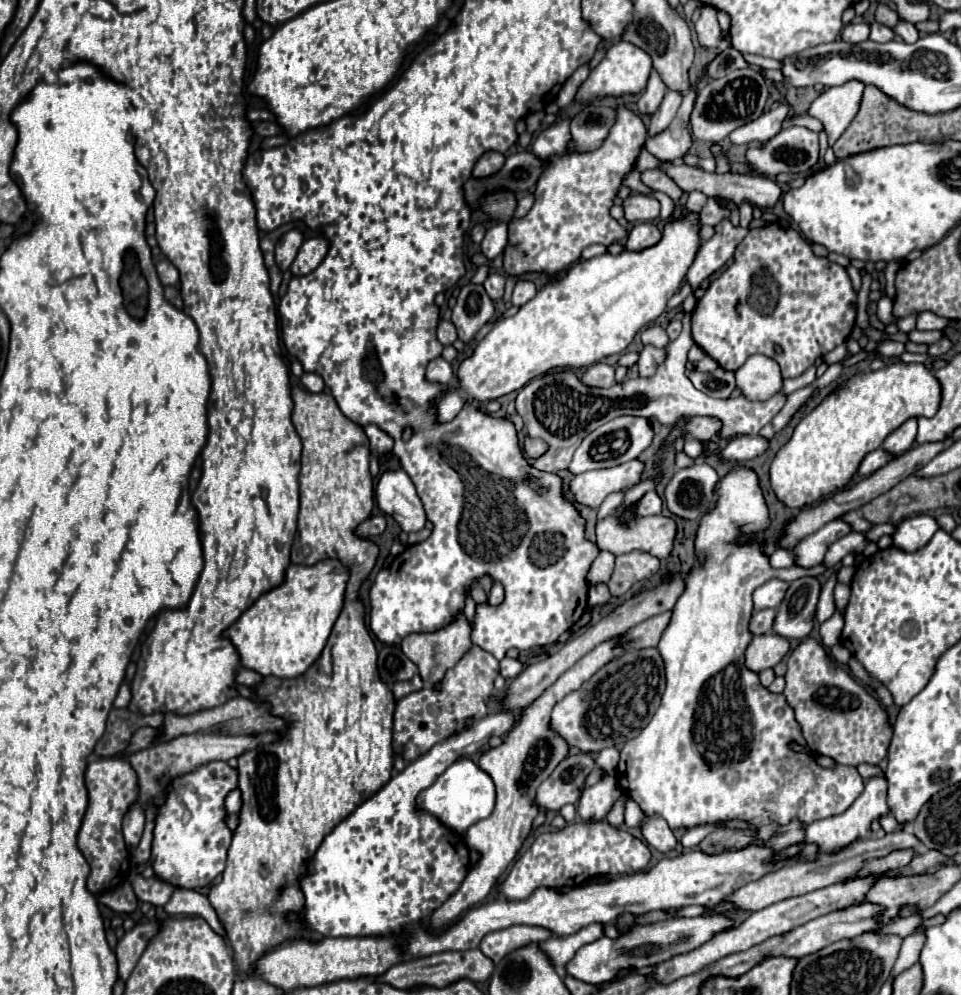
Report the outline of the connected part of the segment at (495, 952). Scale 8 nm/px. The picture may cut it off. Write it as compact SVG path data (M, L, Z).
M509 926L505 930L497 930L487 934L481 944L479 950L489 956L493 960L493 964L501 962L509 952L529 944L529 942L543 942L551 938L551 932L547 932L545 928L537 928L537 926Z

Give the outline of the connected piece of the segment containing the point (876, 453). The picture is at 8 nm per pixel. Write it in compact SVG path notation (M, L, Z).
M879 448L879 450L873 450L873 452L869 452L869 454L863 458L857 474L859 474L859 476L869 476L869 474L873 474L875 470L879 470L881 466L885 466L891 458L893 458L893 456L887 454L885 450L881 450L881 448Z

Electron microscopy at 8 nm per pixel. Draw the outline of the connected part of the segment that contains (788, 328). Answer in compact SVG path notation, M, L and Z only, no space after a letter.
M767 224L763 228L749 230L743 242L735 250L735 262L717 276L707 288L705 296L693 310L693 340L725 370L737 370L753 354L763 354L781 366L781 376L797 378L815 360L835 346L843 344L853 326L857 312L857 294L843 266L815 256L809 242L793 228L779 224Z

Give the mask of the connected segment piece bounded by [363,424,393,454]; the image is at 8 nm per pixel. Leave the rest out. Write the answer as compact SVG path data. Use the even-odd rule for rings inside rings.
M369 424L369 426L363 426L365 434L369 436L371 440L371 448L377 452L377 454L385 454L385 452L391 452L391 446L393 446L393 440L383 432L379 430L377 426Z

